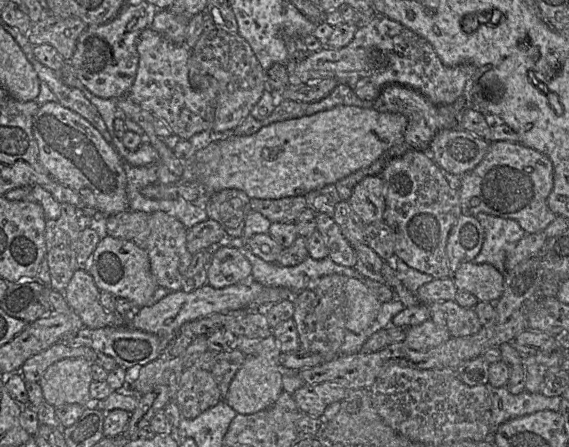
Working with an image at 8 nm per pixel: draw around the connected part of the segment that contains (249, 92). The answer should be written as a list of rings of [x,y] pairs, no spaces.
[[[202,34],[191,49],[188,61],[189,81],[195,89],[209,86],[209,76],[219,83],[213,132],[234,130],[251,112],[267,90],[267,74],[250,45],[239,34]]]

